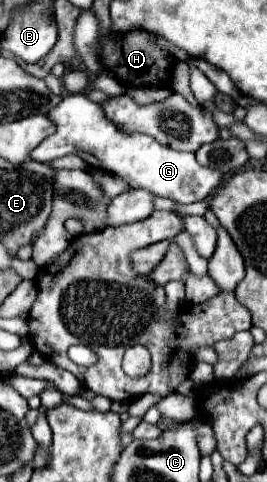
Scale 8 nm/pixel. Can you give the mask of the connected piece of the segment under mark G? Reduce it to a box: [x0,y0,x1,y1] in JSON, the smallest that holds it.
[29,95,223,203]

